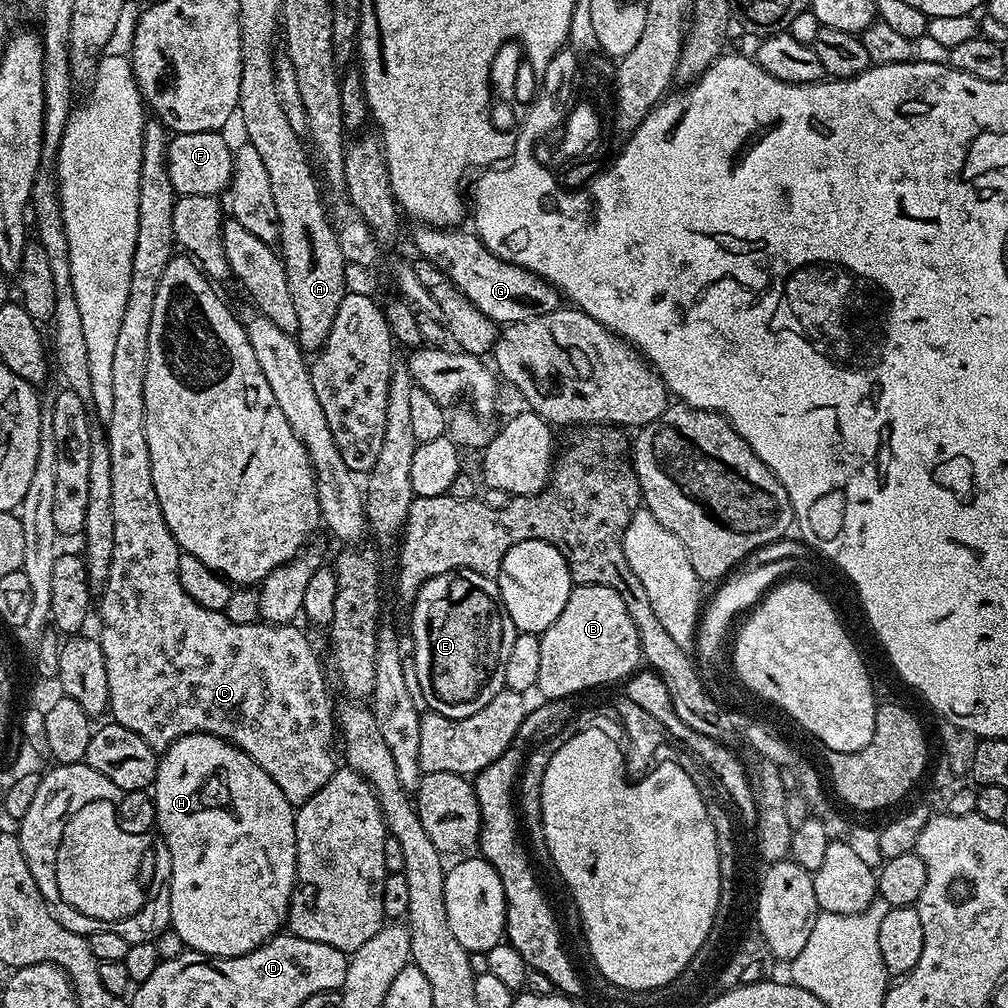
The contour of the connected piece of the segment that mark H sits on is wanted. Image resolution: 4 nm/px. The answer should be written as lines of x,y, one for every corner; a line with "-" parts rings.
195,732
178,738
170,747
164,749
156,765
156,781
152,783
150,795
156,799
156,824
159,835
168,847
172,863
170,886
170,927
182,938
185,949
201,952
207,956
241,956
266,941
271,940
285,927
288,919
288,903
292,900
292,889
296,887
296,813
294,806
278,790
278,782
254,762
240,748
229,744
221,736
211,736
205,732

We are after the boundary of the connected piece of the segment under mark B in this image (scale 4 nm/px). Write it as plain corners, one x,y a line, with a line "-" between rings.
597,584
575,585
566,598
566,606
562,606
562,614
554,618
554,622
545,632
539,633
540,649
542,654
538,657
538,682
535,691
541,692
544,700
564,700
575,692
584,692
587,688
596,688
599,684
612,684
623,681
641,667
640,638
630,618
630,610
626,610
626,602
610,590
610,586

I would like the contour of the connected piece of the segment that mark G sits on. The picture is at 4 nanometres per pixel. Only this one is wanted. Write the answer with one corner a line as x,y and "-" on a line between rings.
431,226
417,227
412,240
416,243
419,255
423,259
442,270
498,326
507,326
514,322
526,322
530,318
538,318
542,314
550,314
555,308
561,307
562,296
556,285
548,284
530,270
517,264
506,262
492,253
475,231
460,232
455,228
433,228

